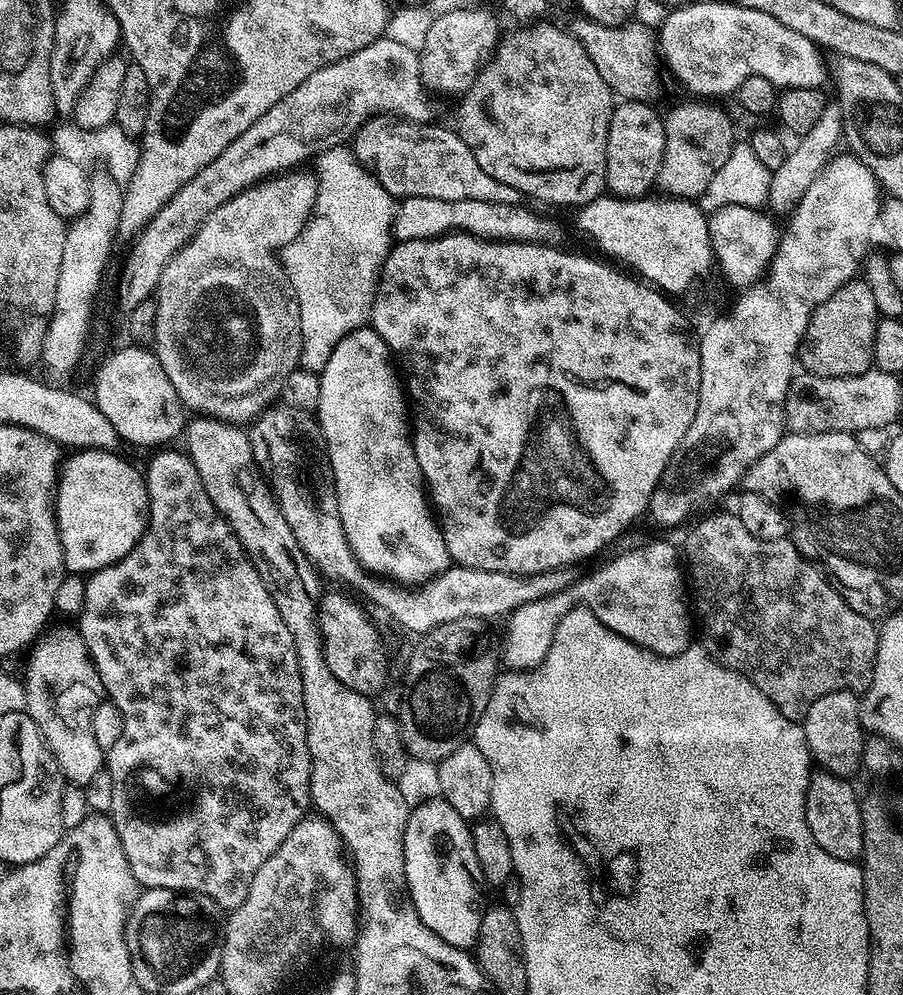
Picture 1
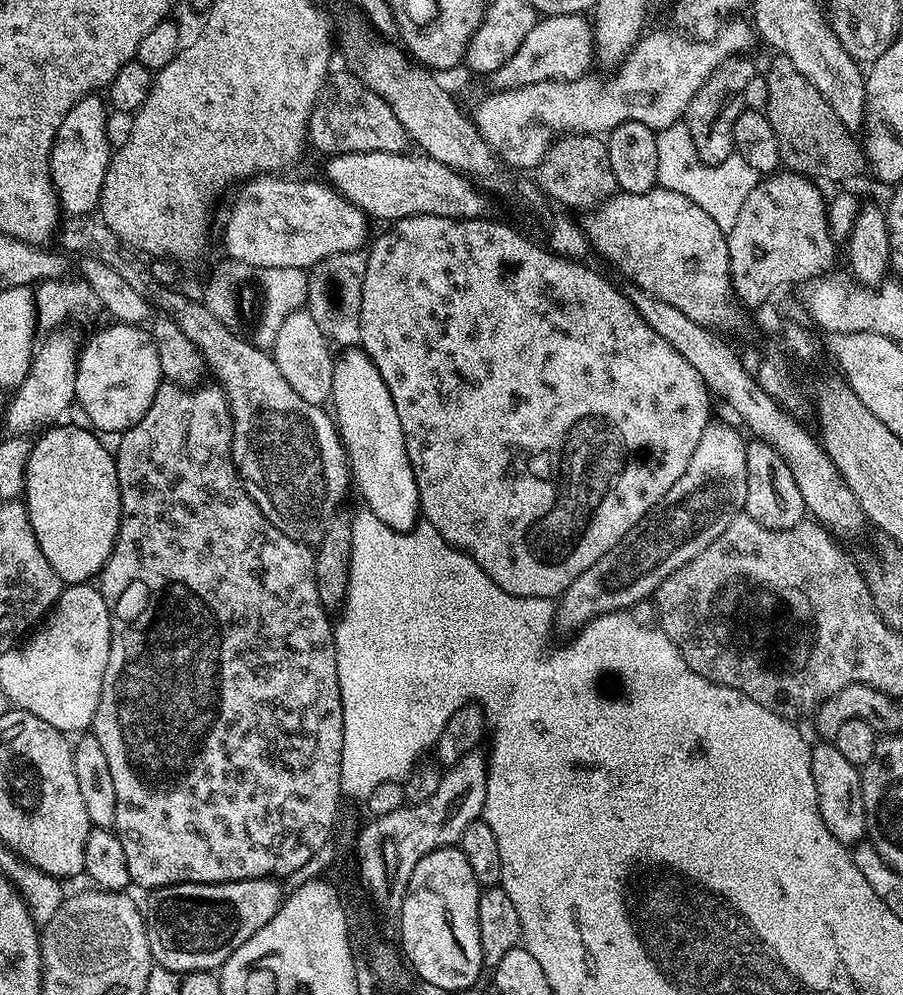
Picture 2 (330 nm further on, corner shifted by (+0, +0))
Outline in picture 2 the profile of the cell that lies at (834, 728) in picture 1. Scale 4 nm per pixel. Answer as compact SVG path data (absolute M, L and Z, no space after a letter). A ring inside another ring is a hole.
M820 742L812 748L812 769L814 790L818 790L818 810L826 830L846 846L861 843L866 836L866 810L862 802L860 768L852 765L832 742Z

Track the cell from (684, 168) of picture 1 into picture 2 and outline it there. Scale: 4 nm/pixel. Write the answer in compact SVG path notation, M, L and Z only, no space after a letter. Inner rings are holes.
M747 55L732 56L723 60L702 82L698 94L690 102L686 113L686 130L694 144L694 150L703 164L717 164L733 155L734 124L742 111L742 90L746 82L758 75L758 68L748 61Z

